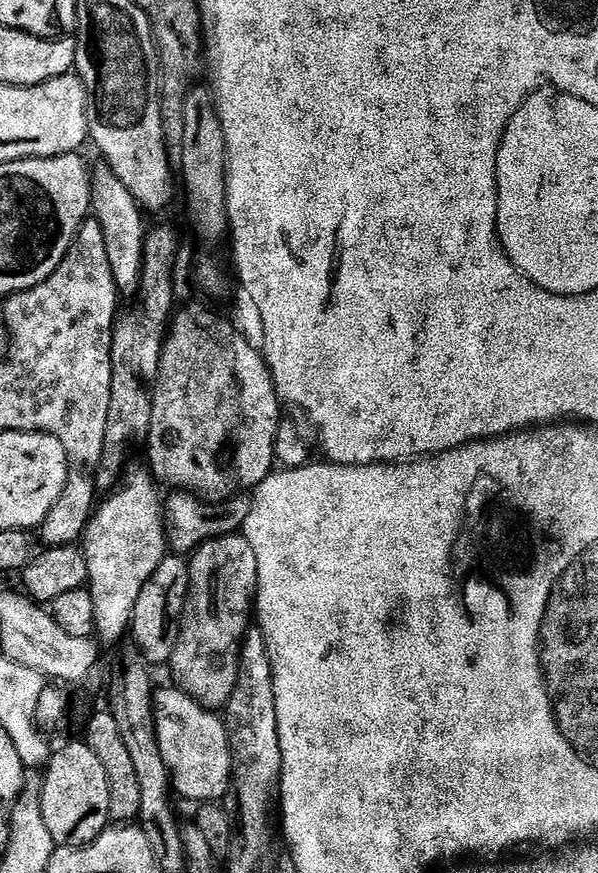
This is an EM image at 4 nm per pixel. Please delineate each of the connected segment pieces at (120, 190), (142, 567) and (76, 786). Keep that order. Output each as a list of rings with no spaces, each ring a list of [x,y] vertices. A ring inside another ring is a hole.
[[[100,162],[92,172],[91,215],[102,226],[102,238],[106,238],[106,258],[110,258],[110,274],[116,283],[117,293],[135,293],[140,286],[140,276],[144,272],[144,242],[146,227],[139,204],[126,186],[112,173],[107,164]]]
[[[149,471],[128,473],[121,486],[108,498],[101,499],[89,517],[89,522],[80,539],[80,547],[87,560],[88,583],[94,605],[94,620],[97,637],[114,642],[129,631],[134,604],[142,592],[142,587],[153,576],[155,570],[168,554],[167,536],[164,532],[163,497],[160,496],[155,477]]]
[[[79,743],[68,744],[57,752],[55,749],[43,773],[42,818],[46,818],[50,838],[61,848],[86,846],[97,840],[110,824],[110,782],[106,782],[106,769],[88,743]]]

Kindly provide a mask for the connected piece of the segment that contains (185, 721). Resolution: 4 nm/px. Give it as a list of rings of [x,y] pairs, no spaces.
[[[175,686],[157,687],[154,692],[156,701],[156,733],[162,758],[168,767],[171,787],[180,796],[195,802],[220,802],[229,795],[232,783],[232,755],[228,749],[228,732],[224,721],[215,711],[203,708],[194,698],[187,696]]]

